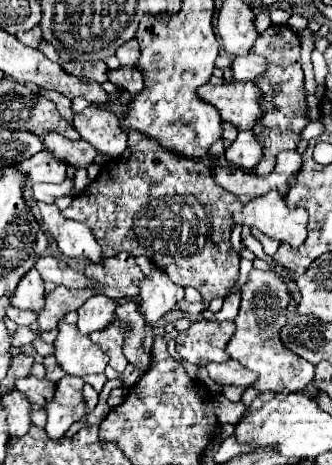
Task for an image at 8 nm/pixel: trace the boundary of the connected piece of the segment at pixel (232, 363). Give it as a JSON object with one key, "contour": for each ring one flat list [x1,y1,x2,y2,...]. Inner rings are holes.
{"contour":[[229,359,225,363,209,363,207,371,209,371,209,377,213,381,217,381,219,385,235,385,235,387,243,387,243,389,251,387,257,377,253,371,245,369,235,359]]}

